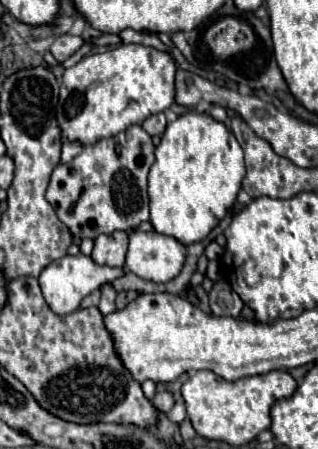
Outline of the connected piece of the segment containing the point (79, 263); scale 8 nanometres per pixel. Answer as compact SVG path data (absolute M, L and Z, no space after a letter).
M64 255L62 259L56 259L54 263L50 263L46 267L40 273L38 281L40 281L40 289L42 289L42 295L48 303L48 307L58 315L68 315L68 313L72 313L80 307L80 303L86 295L90 295L92 291L96 291L104 283L118 279L120 275L122 275L122 269L112 269L112 267L106 267L106 265L98 265L86 255L76 255L76 257Z

